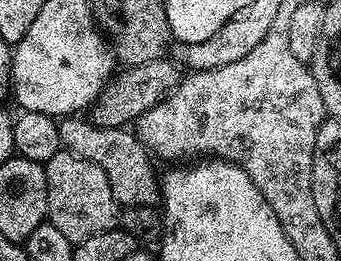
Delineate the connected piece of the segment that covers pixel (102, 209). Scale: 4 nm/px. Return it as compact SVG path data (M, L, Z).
M60 151L49 159L45 166L45 179L47 180L47 221L63 232L65 239L72 243L81 239L89 239L89 235L101 235L101 231L109 231L120 224L119 213L121 206L117 199L113 199L113 187L109 187L109 179L105 179L105 171L97 167L97 163L89 163L77 155Z

